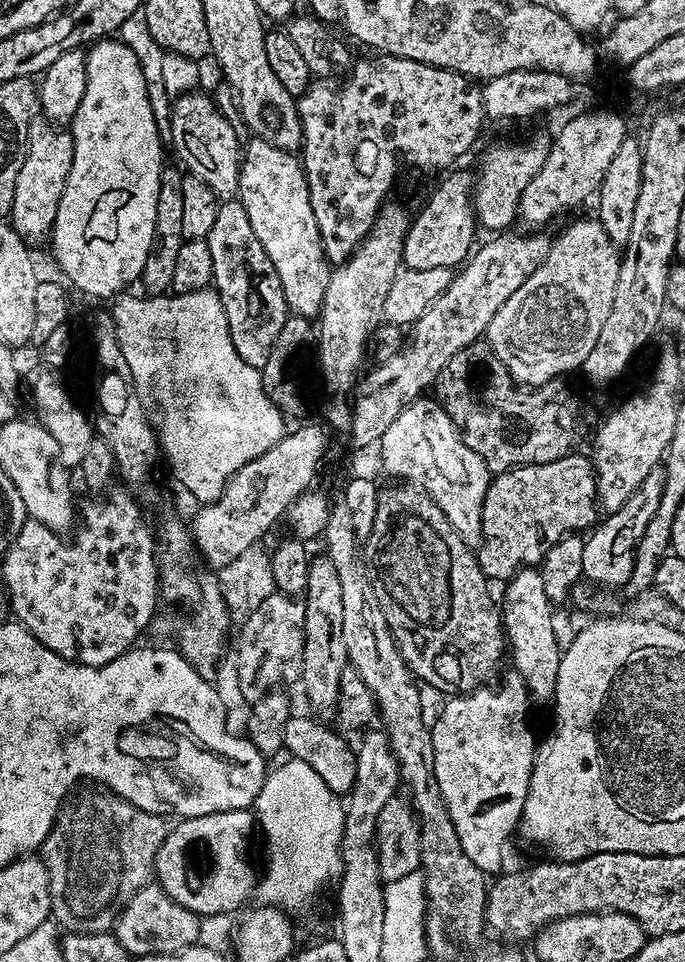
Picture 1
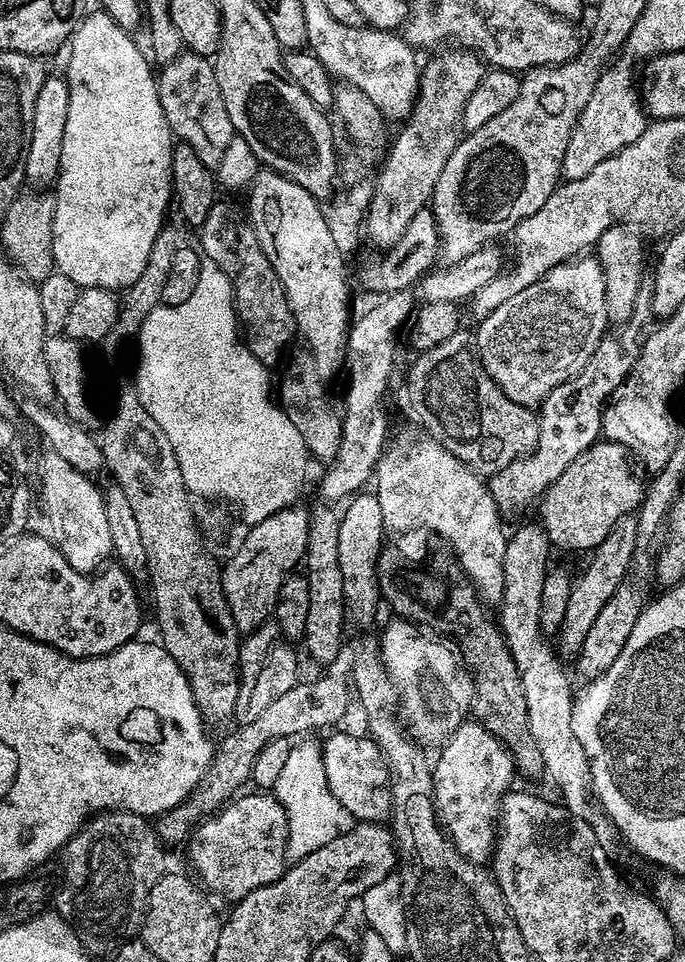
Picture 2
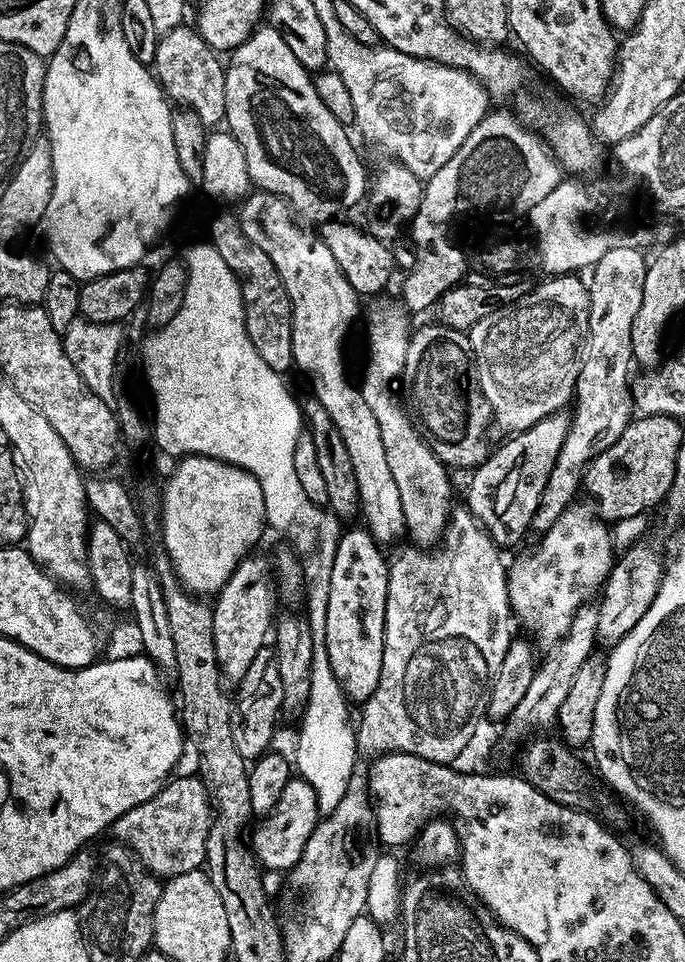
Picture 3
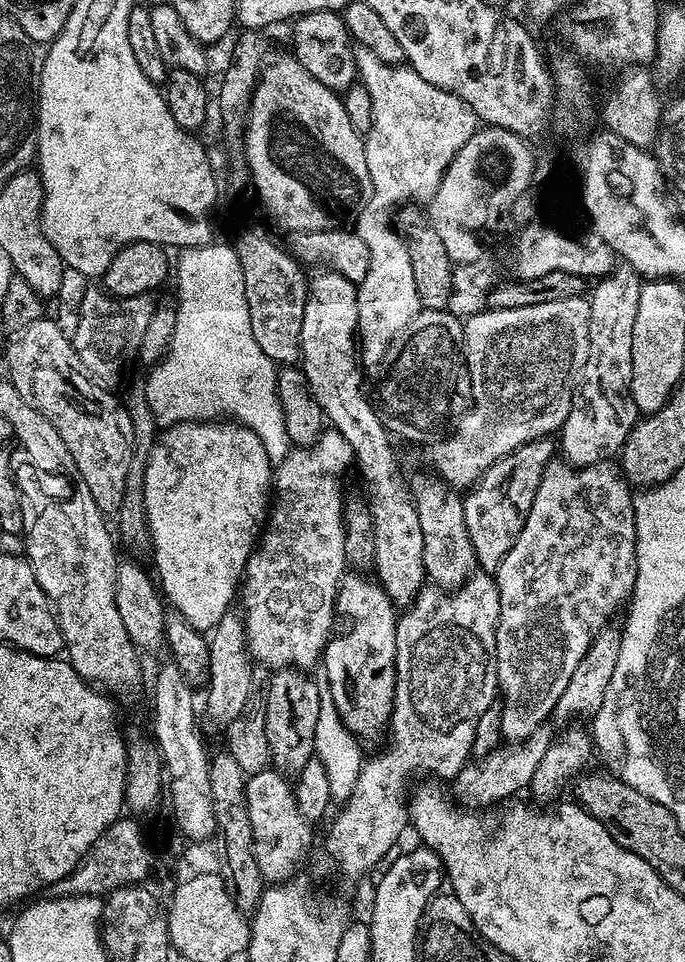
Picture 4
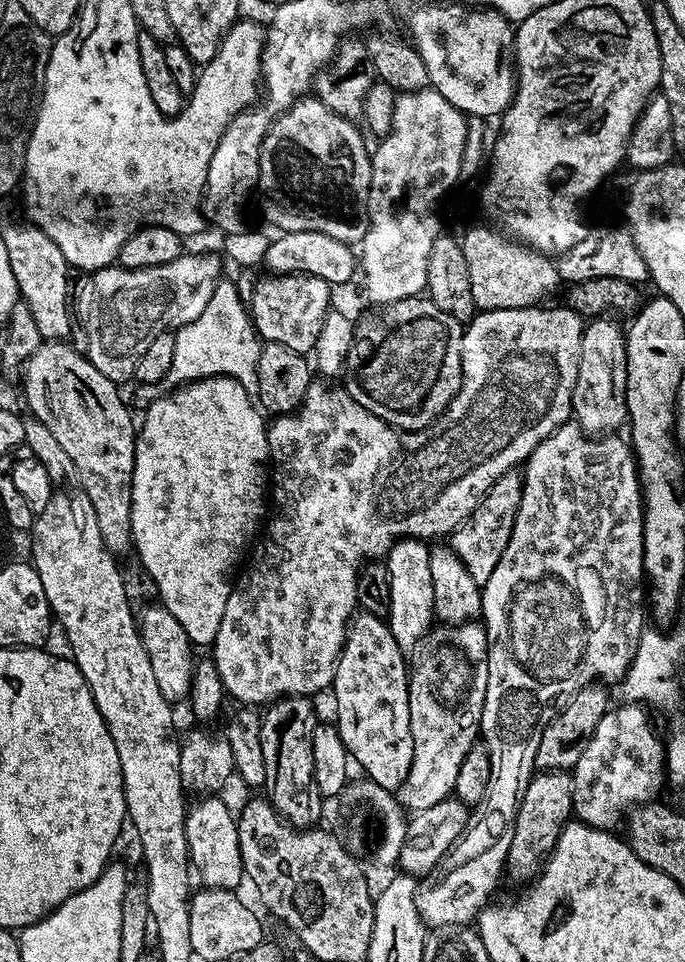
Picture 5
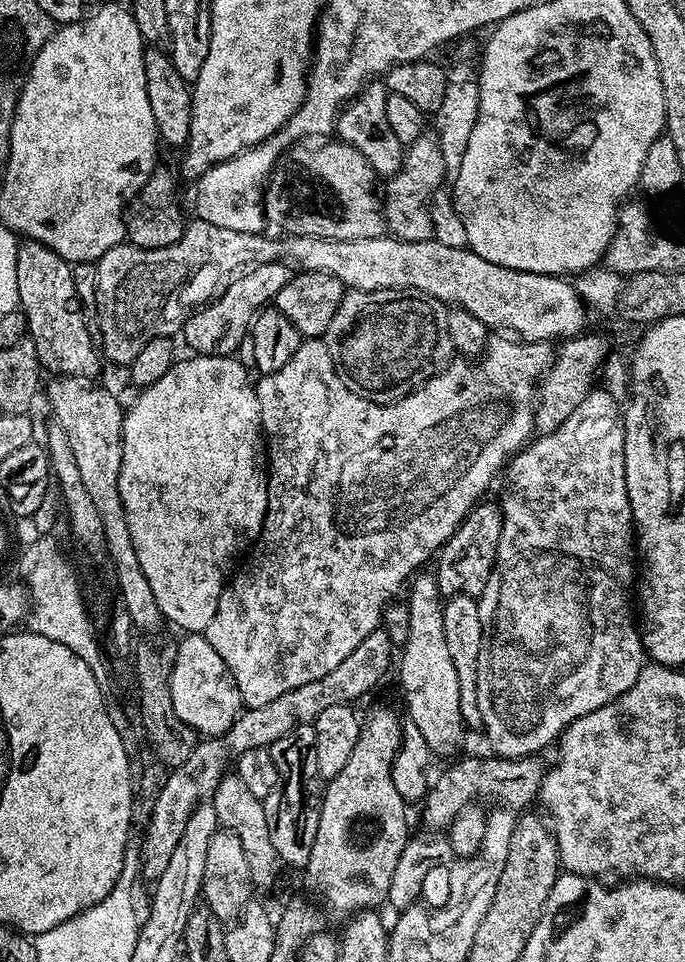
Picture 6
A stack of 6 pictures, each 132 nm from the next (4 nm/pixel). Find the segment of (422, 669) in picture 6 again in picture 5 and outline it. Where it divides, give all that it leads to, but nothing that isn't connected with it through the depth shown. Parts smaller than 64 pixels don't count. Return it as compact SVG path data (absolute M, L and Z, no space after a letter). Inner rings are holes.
M397 540L386 557L390 610L386 621L398 646L415 650L434 624L434 582L430 579L430 548L423 540Z

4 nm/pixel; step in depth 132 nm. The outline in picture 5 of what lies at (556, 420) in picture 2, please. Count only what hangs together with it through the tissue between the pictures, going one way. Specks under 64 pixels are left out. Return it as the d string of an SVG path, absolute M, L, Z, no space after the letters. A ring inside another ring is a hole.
M519 471L502 474L502 478L490 486L482 502L478 502L476 509L450 533L450 547L458 558L462 558L462 566L466 566L470 578L474 578L478 585L490 582L490 574L494 574L494 566L498 566L506 542L510 542L514 518L518 518L518 506L522 506L523 489L524 478Z

